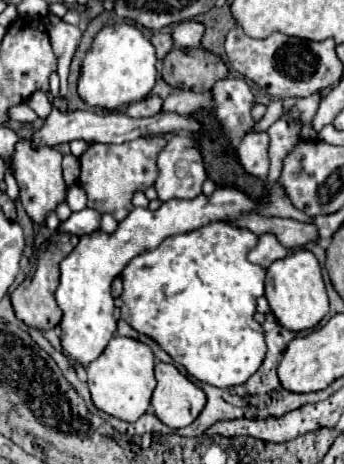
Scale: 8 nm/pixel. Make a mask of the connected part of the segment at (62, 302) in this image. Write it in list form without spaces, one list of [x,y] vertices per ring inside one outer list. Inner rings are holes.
[[[277,120],[267,132],[271,138],[271,170],[269,170],[269,198],[265,200],[265,204],[253,202],[249,196],[245,196],[235,188],[217,188],[211,198],[201,194],[193,200],[169,200],[155,212],[147,208],[133,208],[133,212],[123,222],[119,222],[117,230],[111,236],[97,230],[89,236],[79,238],[79,244],[73,248],[73,252],[61,262],[61,284],[55,292],[57,306],[63,312],[63,318],[59,322],[61,346],[63,352],[75,364],[87,368],[105,350],[105,346],[109,344],[109,340],[117,330],[117,322],[113,318],[115,304],[109,288],[115,276],[121,274],[121,270],[125,268],[125,264],[129,264],[129,260],[133,260],[143,252],[155,250],[161,244],[161,240],[165,240],[167,236],[185,234],[217,220],[229,220],[229,216],[237,216],[237,212],[251,212],[251,210],[257,210],[265,216],[281,216],[299,222],[313,222],[313,218],[309,218],[305,212],[297,212],[297,208],[293,208],[293,204],[289,204],[289,200],[281,196],[281,188],[273,188],[273,180],[277,180],[281,172],[281,160],[285,158],[285,152],[289,152],[289,148],[293,148],[293,144],[299,142],[297,136],[299,126],[301,122],[285,124],[285,120]]]

